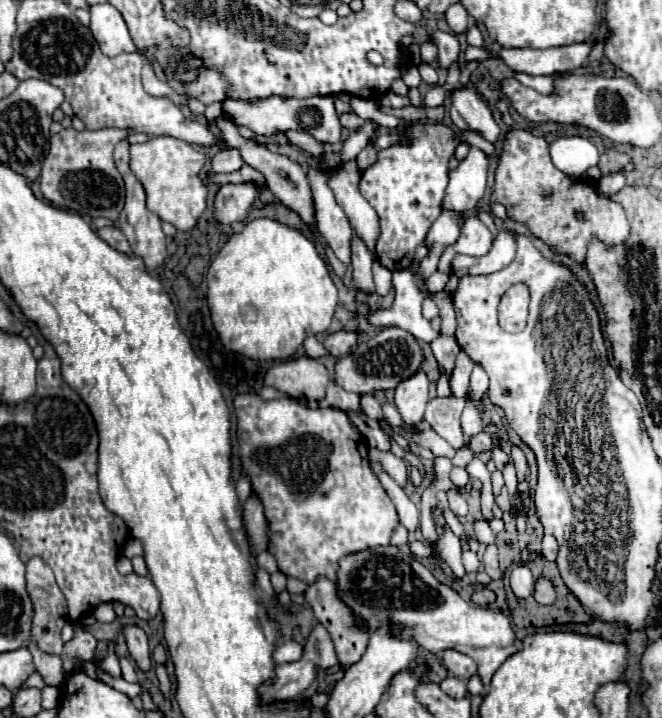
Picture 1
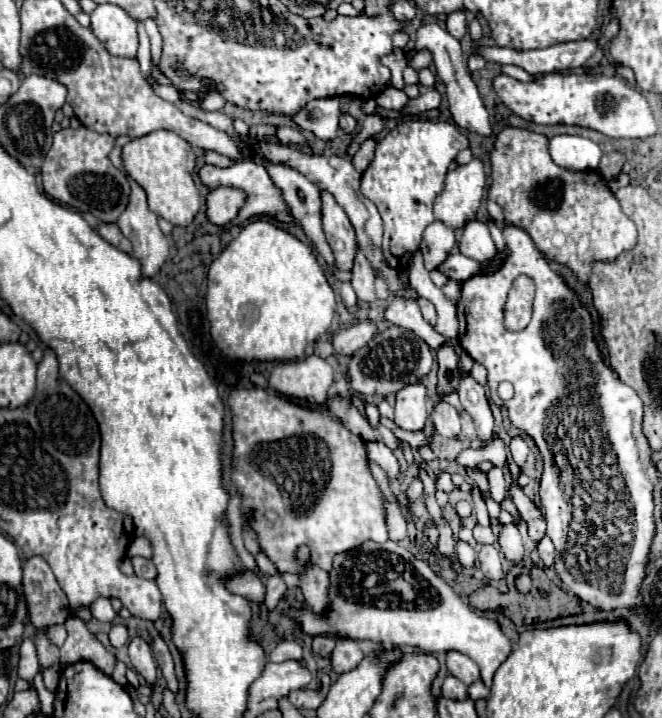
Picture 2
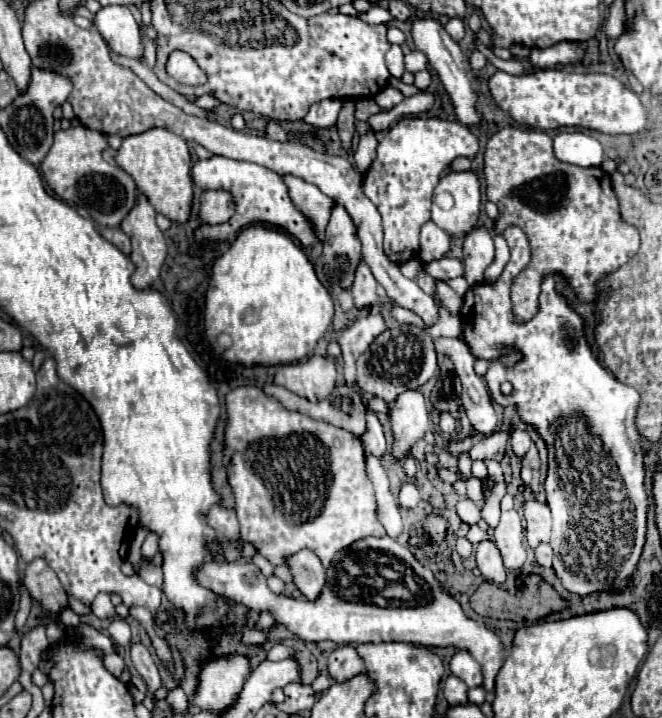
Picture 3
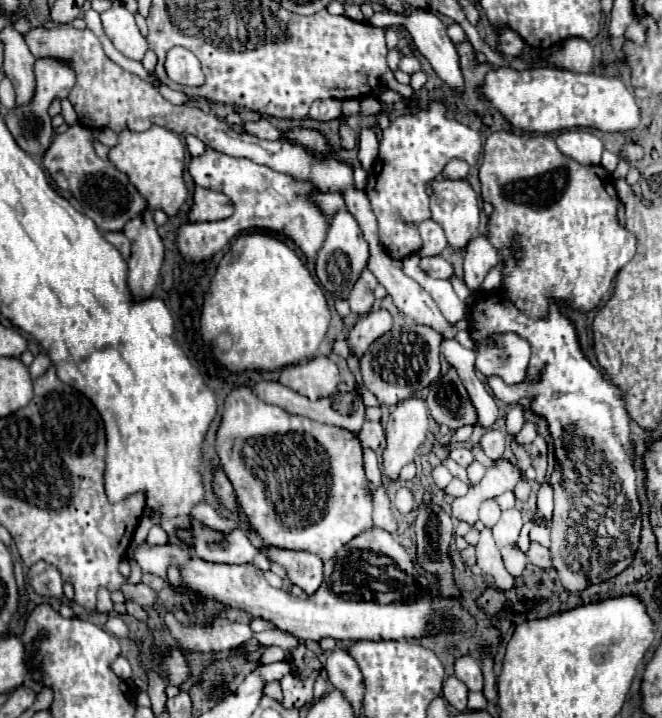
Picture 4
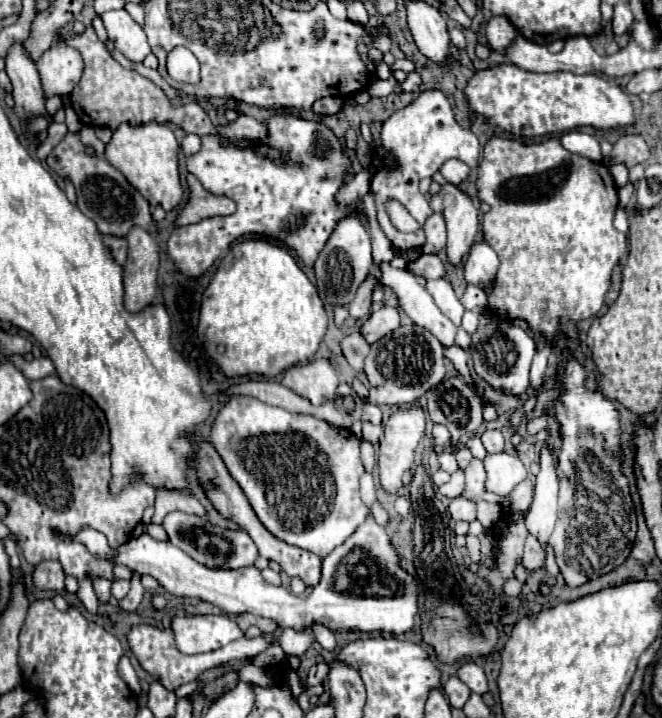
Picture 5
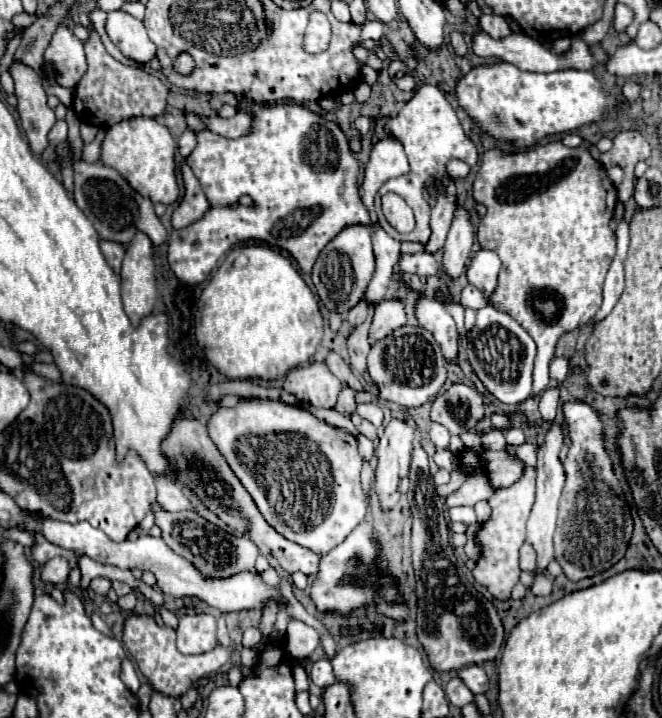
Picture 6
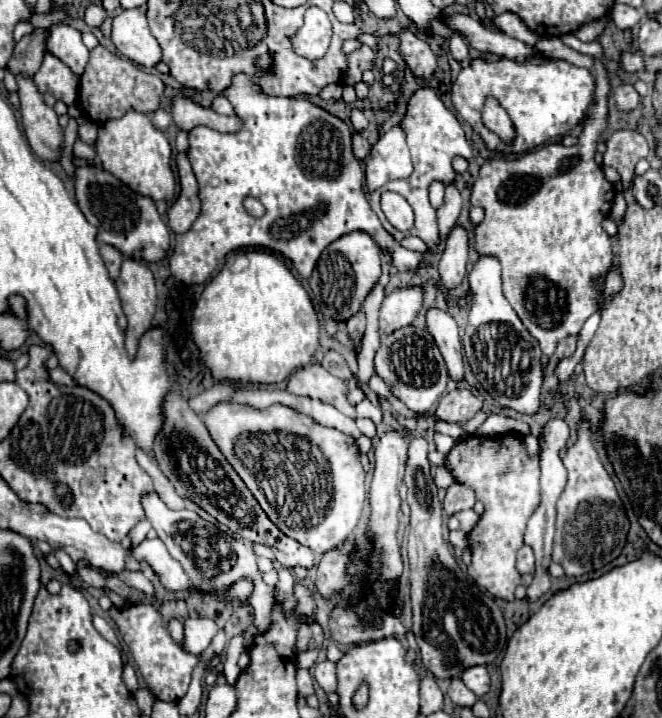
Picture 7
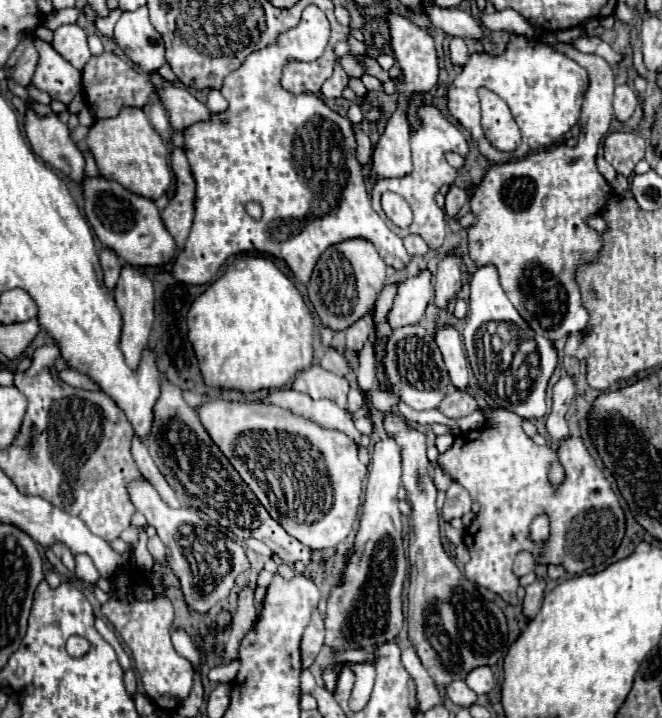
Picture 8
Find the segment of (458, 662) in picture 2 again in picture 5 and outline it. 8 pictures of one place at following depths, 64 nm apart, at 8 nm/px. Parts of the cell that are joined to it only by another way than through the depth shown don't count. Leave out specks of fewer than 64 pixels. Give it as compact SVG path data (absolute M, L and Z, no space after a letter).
M466 662L466 664L462 664L456 676L458 676L472 692L476 692L476 694L488 692L486 674L484 674L484 670L482 670L476 662Z

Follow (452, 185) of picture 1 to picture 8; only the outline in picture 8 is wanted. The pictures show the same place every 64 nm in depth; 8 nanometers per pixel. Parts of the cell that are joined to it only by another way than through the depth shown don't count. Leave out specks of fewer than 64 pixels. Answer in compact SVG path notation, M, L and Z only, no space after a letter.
M456 254L446 256L436 272L436 296L434 296L434 306L440 310L446 310L450 300L460 292L462 288L462 270L460 270L460 258Z

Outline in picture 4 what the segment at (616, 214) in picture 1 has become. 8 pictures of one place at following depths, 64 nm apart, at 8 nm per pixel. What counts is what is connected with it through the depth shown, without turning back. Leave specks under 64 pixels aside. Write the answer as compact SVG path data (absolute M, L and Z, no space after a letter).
M494 132L488 136L486 144L484 144L484 158L482 158L482 166L480 166L480 186L482 186L482 200L490 202L494 206L494 212L488 216L488 240L490 244L500 252L502 248L506 248L510 252L508 258L502 260L502 284L500 284L500 292L504 294L504 298L516 306L522 314L526 314L532 320L542 320L548 318L548 310L550 310L550 302L558 302L558 300L566 300L574 310L578 312L590 312L594 308L598 308L604 300L604 296L610 292L612 280L618 274L618 270L632 260L634 252L636 252L636 238L618 224L616 212L618 212L618 194L614 188L614 178L610 172L606 172L602 166L582 166L576 160L564 156L558 146L556 140L552 136L542 136L542 134L516 134L516 132Z

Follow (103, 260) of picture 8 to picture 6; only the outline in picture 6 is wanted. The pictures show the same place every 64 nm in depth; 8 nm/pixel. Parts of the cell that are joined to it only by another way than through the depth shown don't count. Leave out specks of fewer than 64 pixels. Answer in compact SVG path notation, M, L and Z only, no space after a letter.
M100 242L100 250L106 258L106 262L110 264L110 268L118 274L120 272L120 264L122 264L122 258L124 258L124 246L122 244L116 244L116 242Z

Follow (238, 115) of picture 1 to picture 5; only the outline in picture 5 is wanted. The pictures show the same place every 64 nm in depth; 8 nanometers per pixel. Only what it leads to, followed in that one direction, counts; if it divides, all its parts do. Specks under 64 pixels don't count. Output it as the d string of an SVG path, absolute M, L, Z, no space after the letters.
M332 96L320 98L320 100L314 102L312 108L314 108L314 112L318 112L318 114L336 114L336 112L340 112L340 108L342 108L342 98L332 98Z

